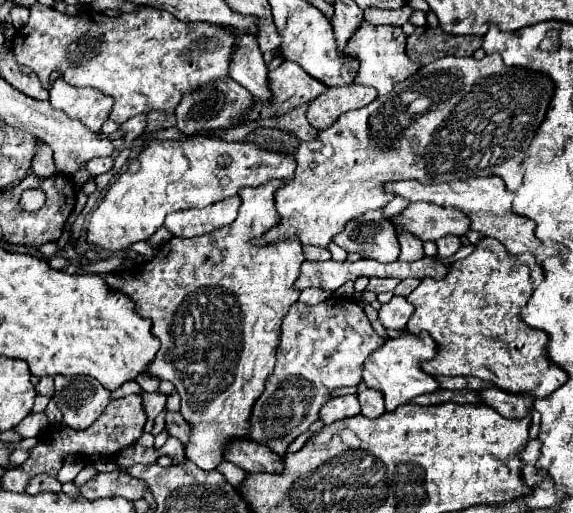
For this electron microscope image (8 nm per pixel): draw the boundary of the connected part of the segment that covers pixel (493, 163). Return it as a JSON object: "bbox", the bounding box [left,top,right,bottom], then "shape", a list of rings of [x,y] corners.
{"bbox":[254,54,554,246],"shape":[[[492,54],[492,56],[484,56],[482,60],[476,58],[456,58],[456,56],[446,56],[440,58],[432,64],[422,66],[414,76],[410,76],[408,80],[402,80],[400,84],[396,84],[396,88],[388,94],[388,96],[378,96],[374,102],[370,102],[366,108],[358,108],[358,110],[350,110],[346,114],[342,114],[330,128],[322,130],[320,136],[312,142],[302,142],[300,148],[296,150],[296,162],[298,162],[298,170],[294,180],[286,182],[278,192],[276,192],[276,210],[282,216],[282,222],[278,226],[274,226],[272,230],[268,230],[262,238],[254,240],[256,244],[272,244],[284,238],[300,238],[302,244],[312,244],[312,246],[328,246],[328,242],[342,232],[344,224],[356,216],[362,216],[368,210],[380,210],[384,208],[384,204],[388,204],[394,196],[388,194],[384,190],[384,184],[390,180],[418,180],[418,182],[426,182],[426,184],[440,184],[440,182],[450,182],[450,180],[466,180],[466,178],[476,178],[476,176],[500,176],[506,184],[506,188],[510,192],[516,192],[516,188],[522,184],[522,164],[528,156],[528,148],[530,142],[536,134],[536,130],[540,128],[540,124],[544,122],[544,116],[548,112],[548,104],[552,100],[552,92],[554,92],[554,84],[552,80],[548,80],[548,76],[538,74],[538,72],[528,72],[526,68],[508,68],[500,56]]]}

